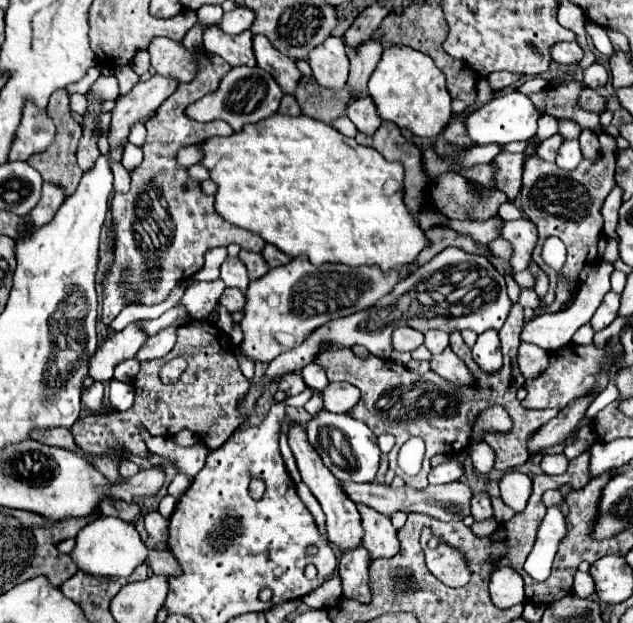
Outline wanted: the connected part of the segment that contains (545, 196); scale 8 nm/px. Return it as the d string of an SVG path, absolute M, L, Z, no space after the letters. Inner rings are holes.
M605 130L599 132L599 142L601 142L601 152L603 152L603 160L601 162L589 162L589 160L583 160L575 170L563 170L551 162L545 162L541 160L539 156L531 156L525 166L523 166L523 188L521 188L521 210L527 214L527 218L539 226L539 242L535 246L535 252L533 252L533 260L535 264L539 264L547 276L549 276L549 292L545 294L543 302L549 306L553 304L555 300L555 288L557 288L557 274L553 268L549 268L543 258L541 258L541 248L543 248L543 242L549 238L549 236L557 236L559 240L563 240L563 244L567 246L567 262L563 266L563 274L569 278L569 280L585 280L589 268L593 266L593 262L597 260L597 242L599 238L603 236L603 216L601 216L601 206L603 206L603 200L607 198L607 194L613 190L615 186L615 168L617 168L617 144L615 144L615 138L611 134L607 134Z

